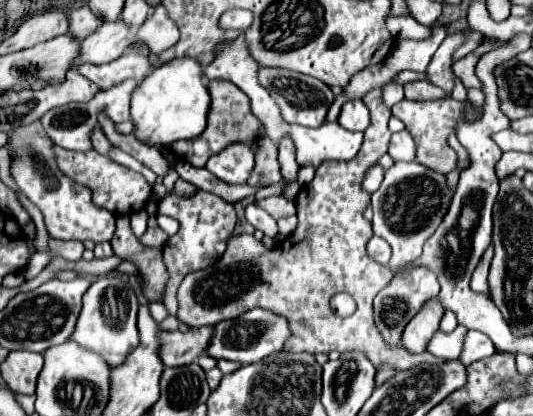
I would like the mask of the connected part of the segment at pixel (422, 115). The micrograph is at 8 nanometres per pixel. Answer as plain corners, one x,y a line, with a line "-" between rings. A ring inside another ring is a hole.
444,98
444,100
434,100
434,102
412,102
412,100
400,100
398,104
392,106
392,114
406,124
406,130
412,134
416,142
416,160
424,164
426,168
432,168
440,174
448,174
454,168
458,168
458,156
456,152
448,146
448,136
456,132
456,124
466,118
466,120
476,120
480,118
480,110
472,108
468,100
460,102
454,98

